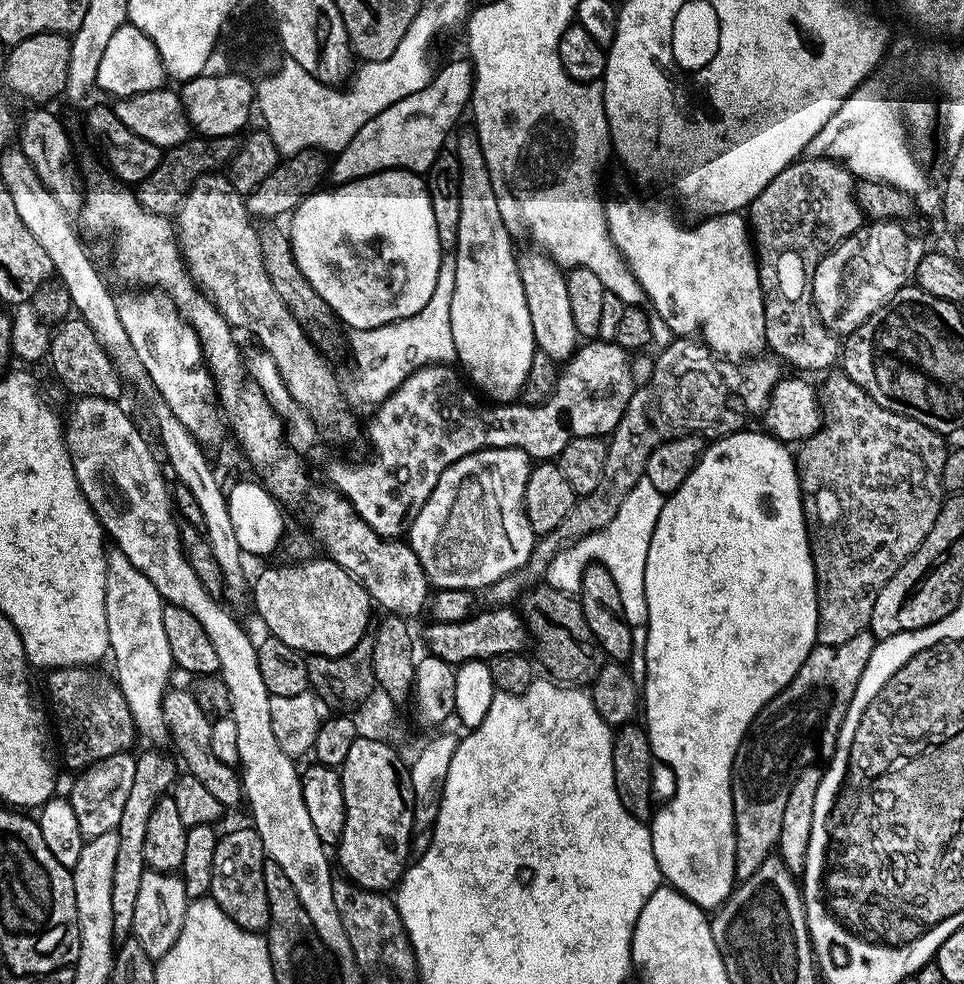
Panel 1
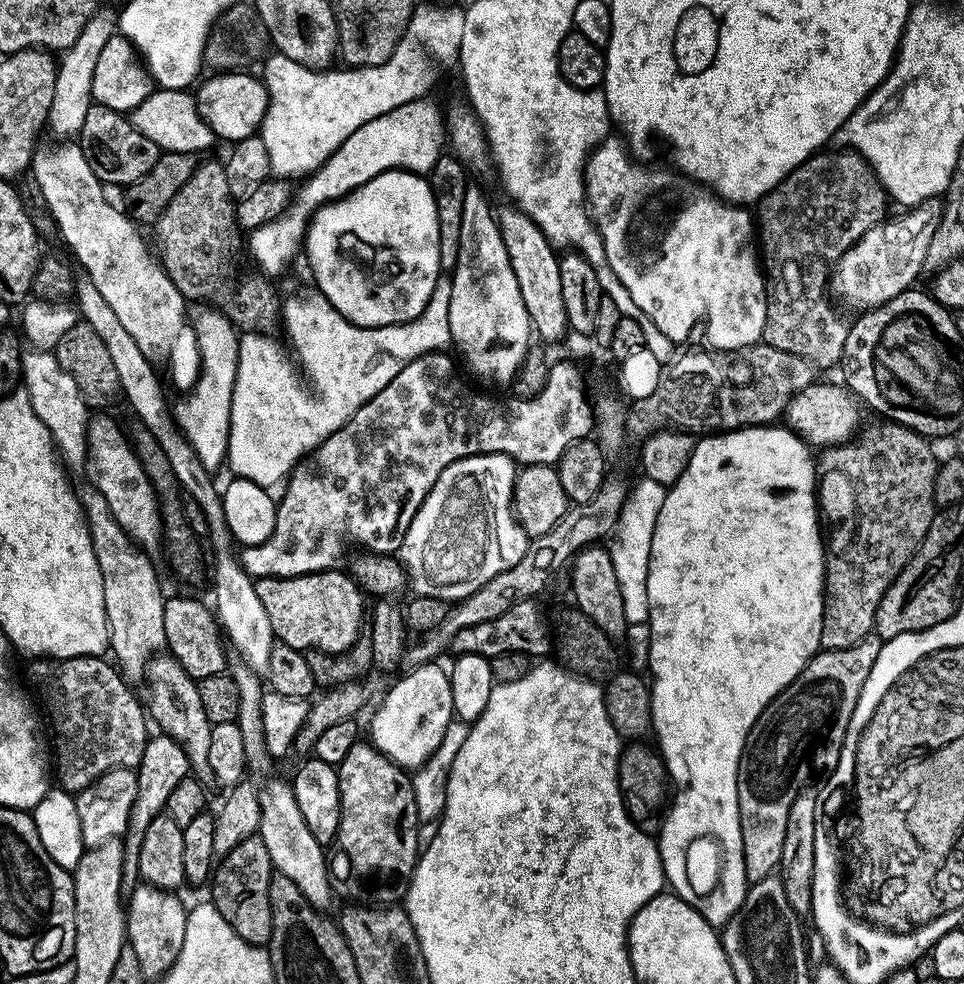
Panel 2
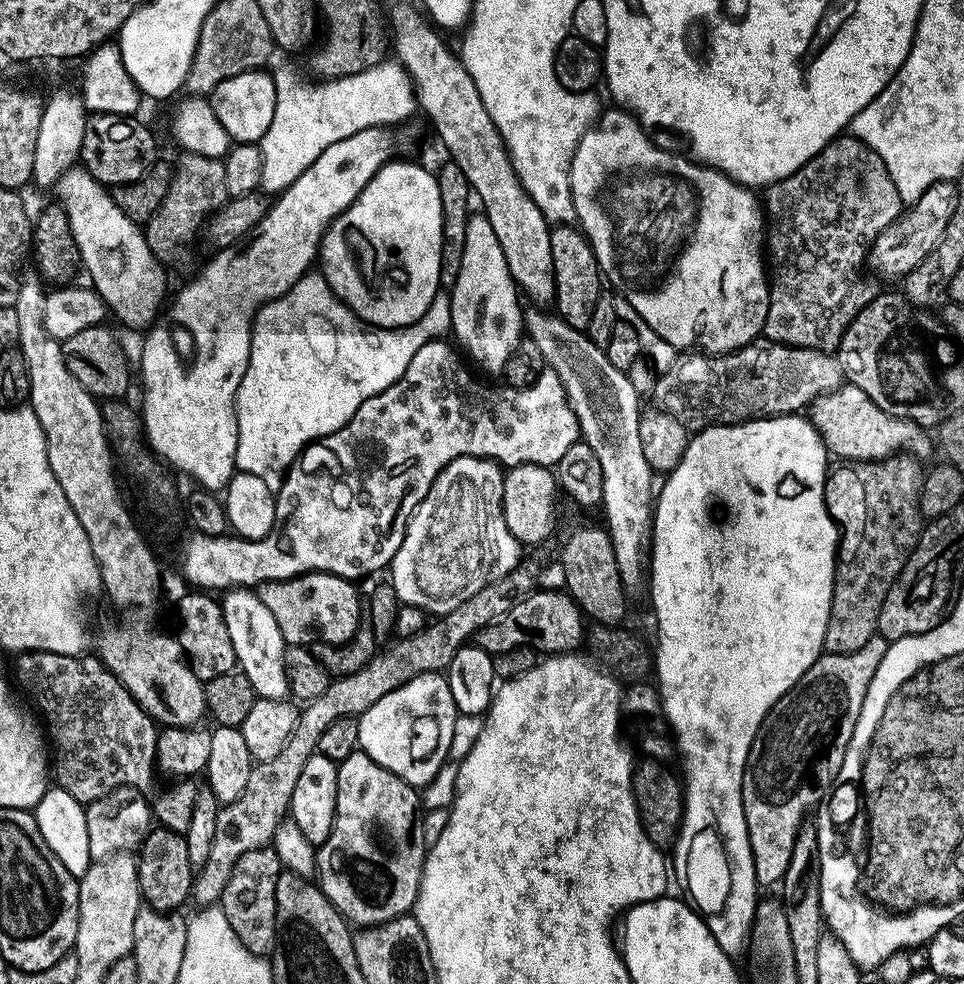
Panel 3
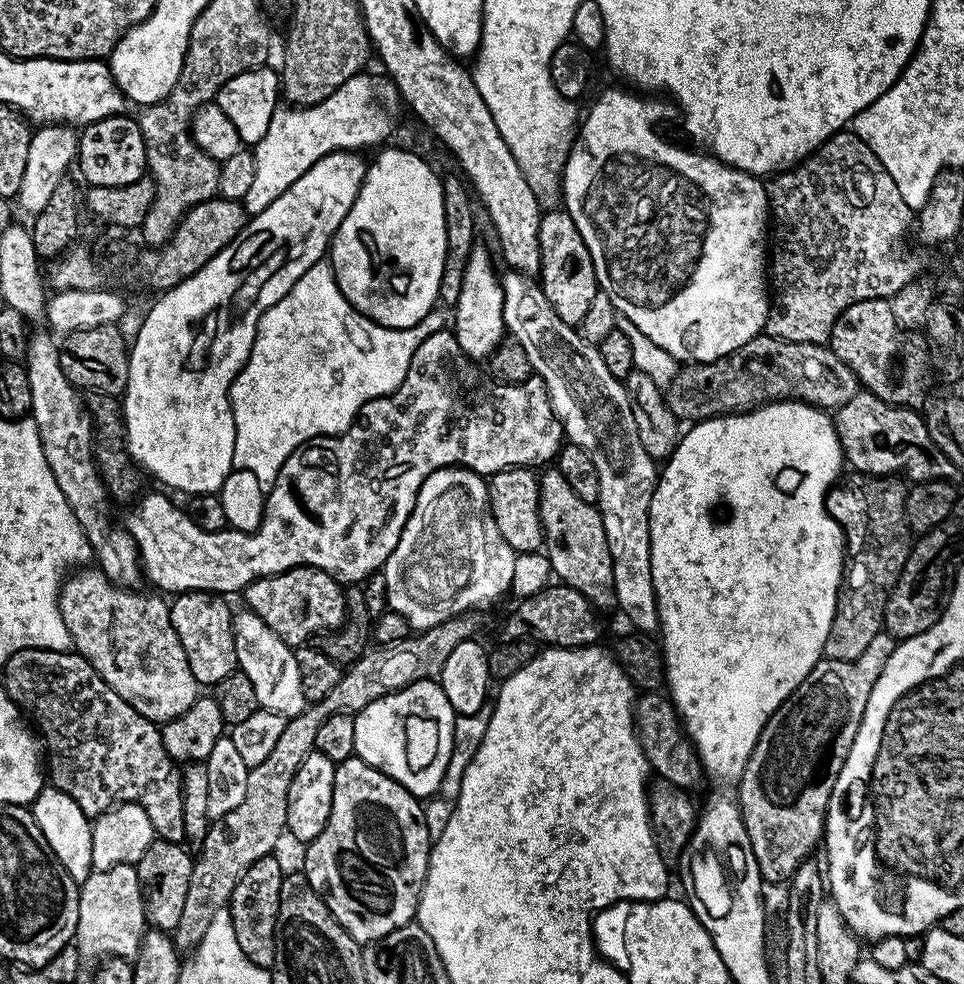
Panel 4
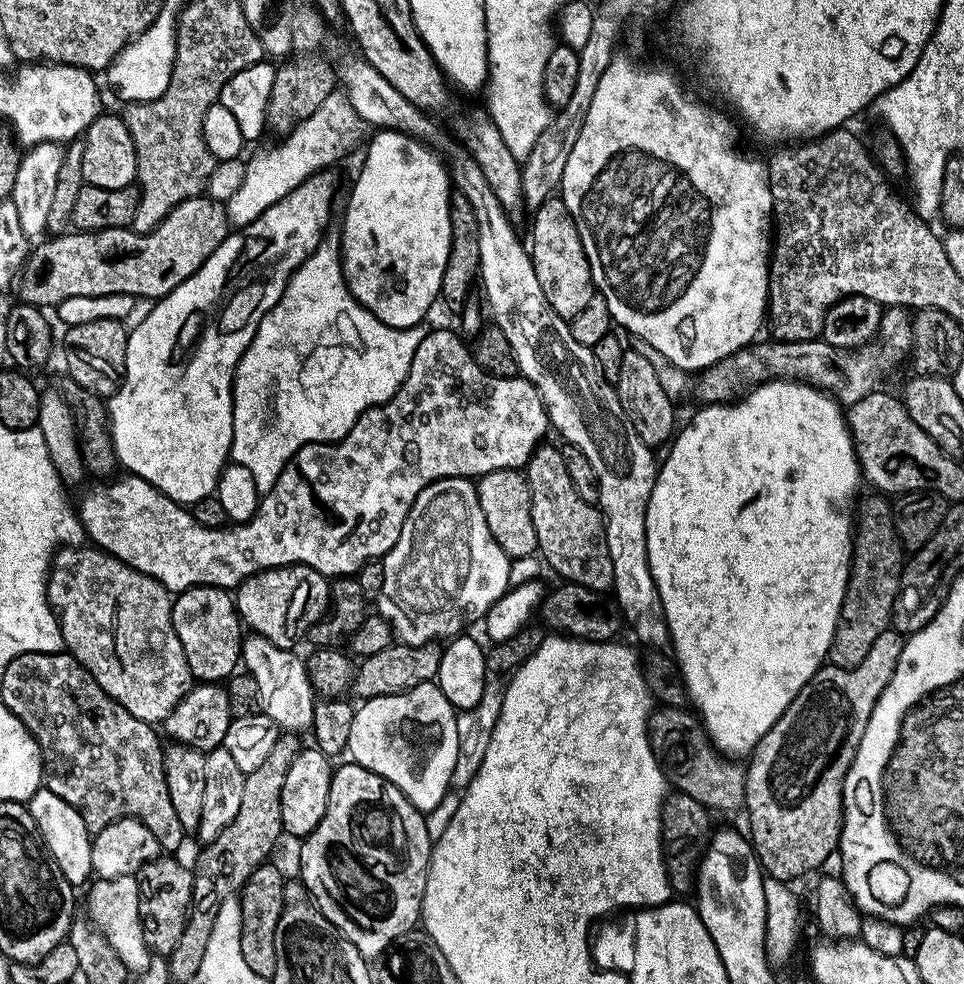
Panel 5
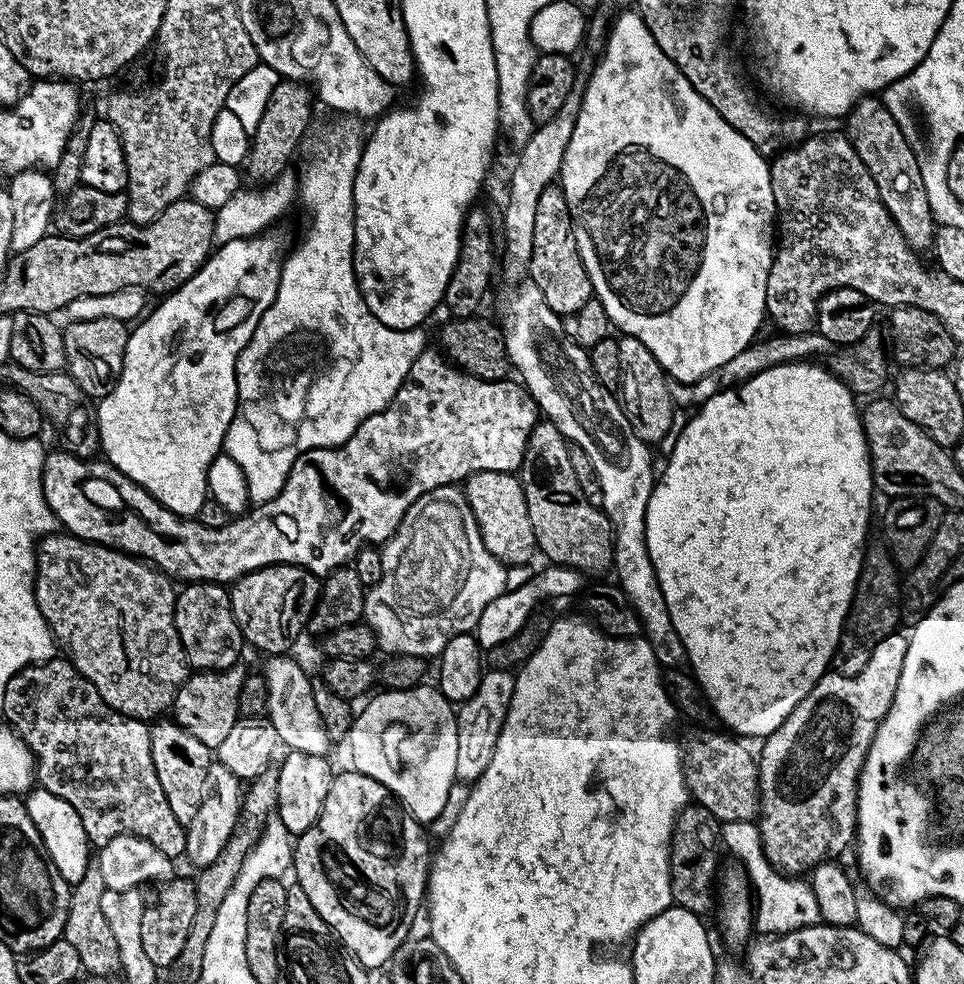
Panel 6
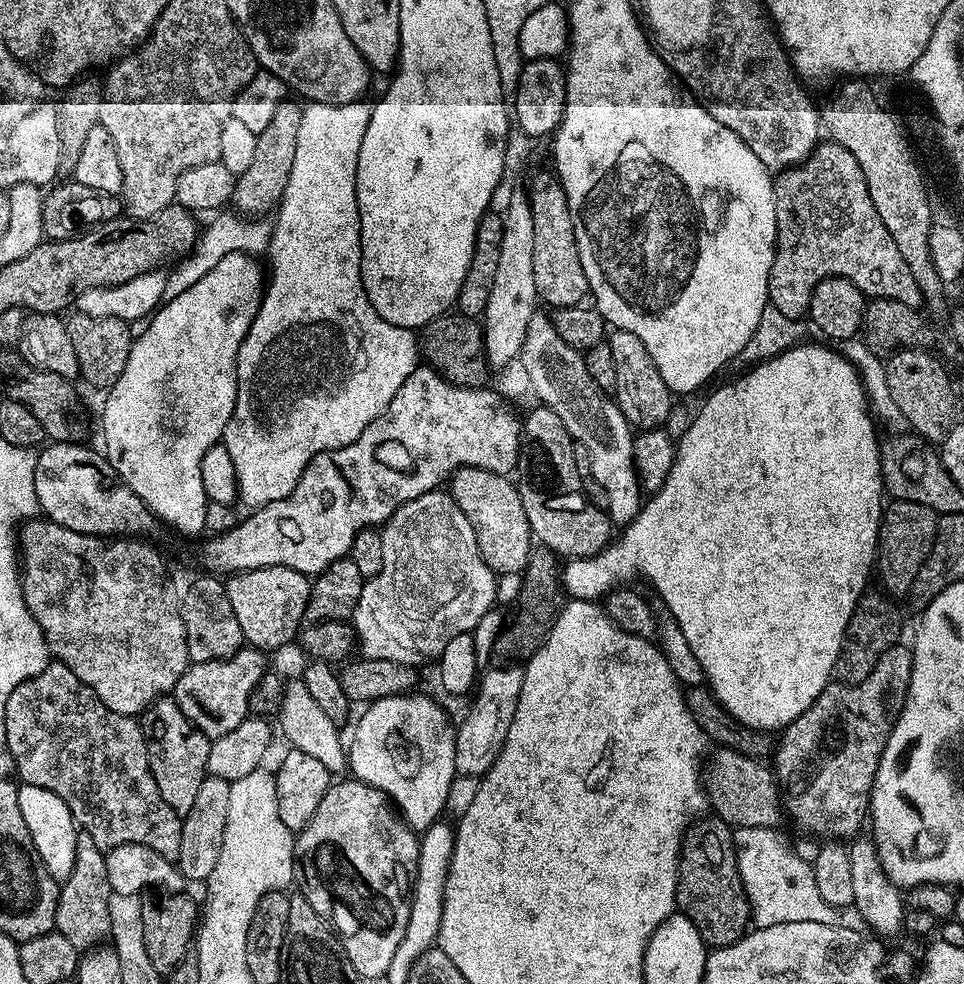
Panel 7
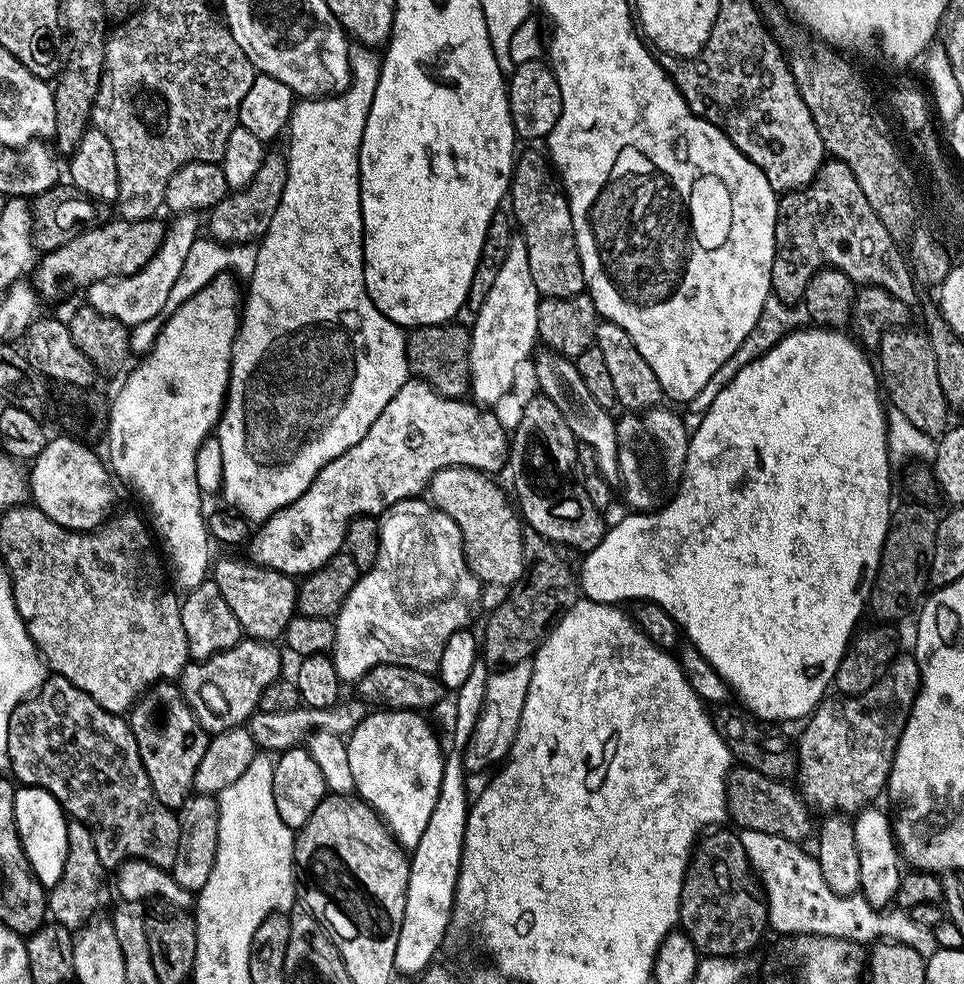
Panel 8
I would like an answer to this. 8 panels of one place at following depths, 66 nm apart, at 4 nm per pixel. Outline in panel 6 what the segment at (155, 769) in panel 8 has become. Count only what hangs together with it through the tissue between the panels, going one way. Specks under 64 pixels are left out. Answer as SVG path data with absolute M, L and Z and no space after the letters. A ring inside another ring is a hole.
M160 718L150 727L150 753L153 754L154 766L157 767L158 780L162 784L162 793L170 802L174 818L184 825L189 824L202 806L202 789L206 787L206 770L214 762L213 749L207 748L194 734L187 732L181 724L172 718Z

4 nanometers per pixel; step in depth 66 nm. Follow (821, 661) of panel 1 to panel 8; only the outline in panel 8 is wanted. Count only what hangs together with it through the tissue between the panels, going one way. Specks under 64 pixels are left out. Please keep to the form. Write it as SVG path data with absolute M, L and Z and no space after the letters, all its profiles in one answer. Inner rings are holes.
M897 654L892 657L892 663L881 672L874 686L861 696L845 696L843 694L828 694L820 701L812 715L807 717L804 729L800 732L800 744L796 749L795 783L799 795L809 809L820 814L855 814L861 808L873 803L876 795L883 793L888 787L888 775L894 762L896 747L900 741L897 729L904 728L908 721L910 710L920 693L920 668L916 665L915 655Z

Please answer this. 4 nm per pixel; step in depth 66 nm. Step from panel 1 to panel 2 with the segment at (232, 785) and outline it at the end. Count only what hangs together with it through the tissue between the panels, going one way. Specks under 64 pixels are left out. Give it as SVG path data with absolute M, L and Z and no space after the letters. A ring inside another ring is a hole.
M171 654L153 656L146 669L148 680L148 702L146 712L151 723L157 724L163 735L174 738L186 750L188 767L201 781L213 779L210 766L210 734L213 724L206 718L206 710L202 710L202 697L198 695L198 683Z

